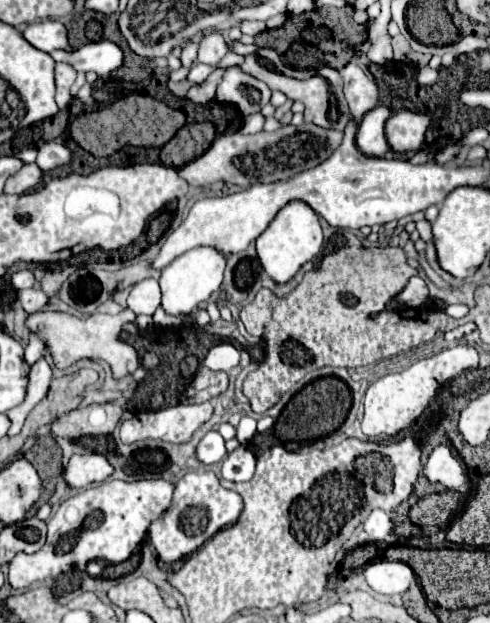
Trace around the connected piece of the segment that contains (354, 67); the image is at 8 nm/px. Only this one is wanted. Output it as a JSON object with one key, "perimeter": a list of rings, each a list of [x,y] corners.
{"perimeter":[[[350,61],[340,69],[340,75],[344,79],[346,101],[356,119],[360,119],[364,113],[378,105],[378,87],[370,77],[366,77],[358,63]]]}

